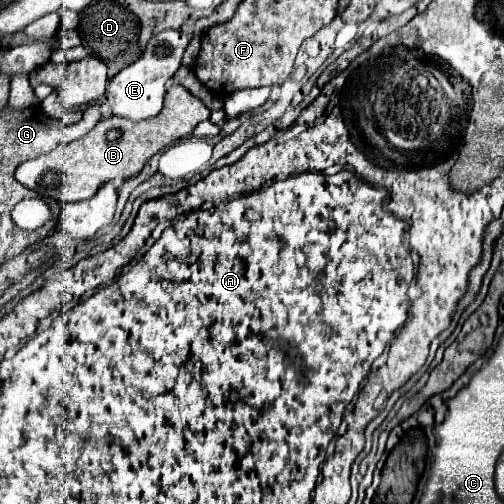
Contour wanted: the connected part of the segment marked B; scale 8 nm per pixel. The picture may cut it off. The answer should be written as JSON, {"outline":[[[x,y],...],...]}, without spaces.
{"outline":[[[172,85],[166,93],[164,109],[160,115],[146,121],[130,121],[116,115],[106,117],[98,121],[88,135],[64,143],[48,155],[40,155],[32,161],[22,163],[16,169],[16,179],[22,185],[34,189],[36,193],[44,197],[54,197],[64,205],[84,201],[92,197],[92,193],[96,193],[96,189],[104,181],[128,179],[136,175],[152,155],[178,141],[180,137],[188,135],[194,125],[208,119],[208,115],[210,109],[200,99],[196,99],[182,85]]]}

